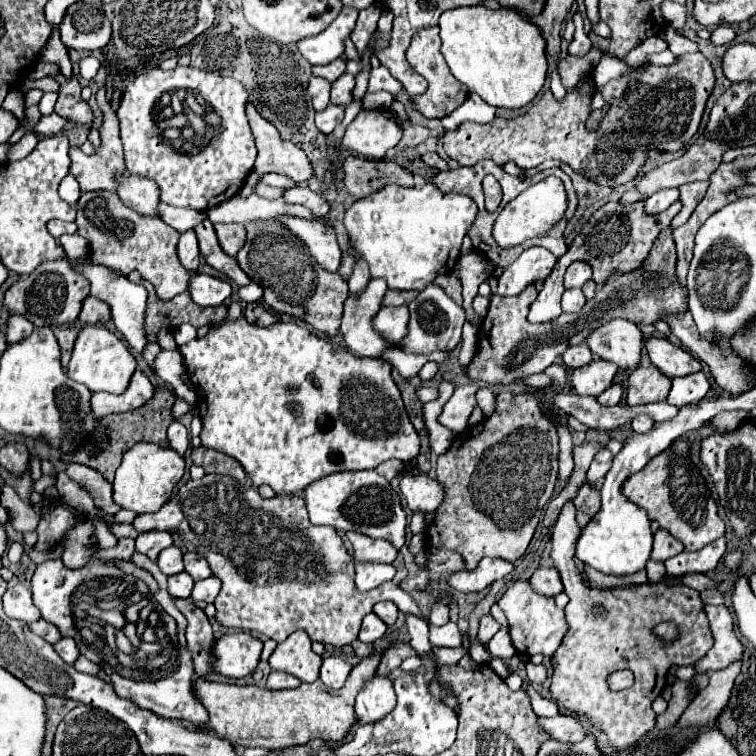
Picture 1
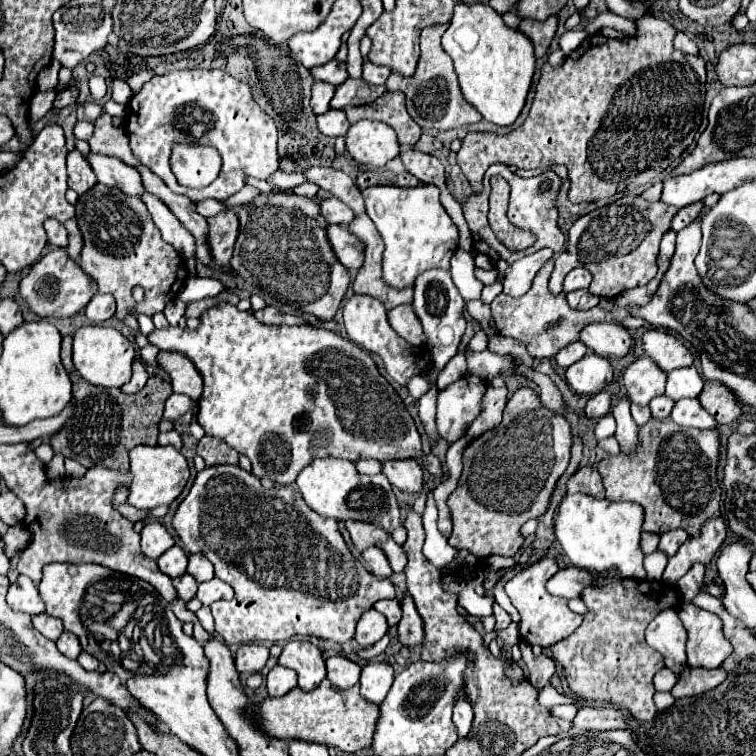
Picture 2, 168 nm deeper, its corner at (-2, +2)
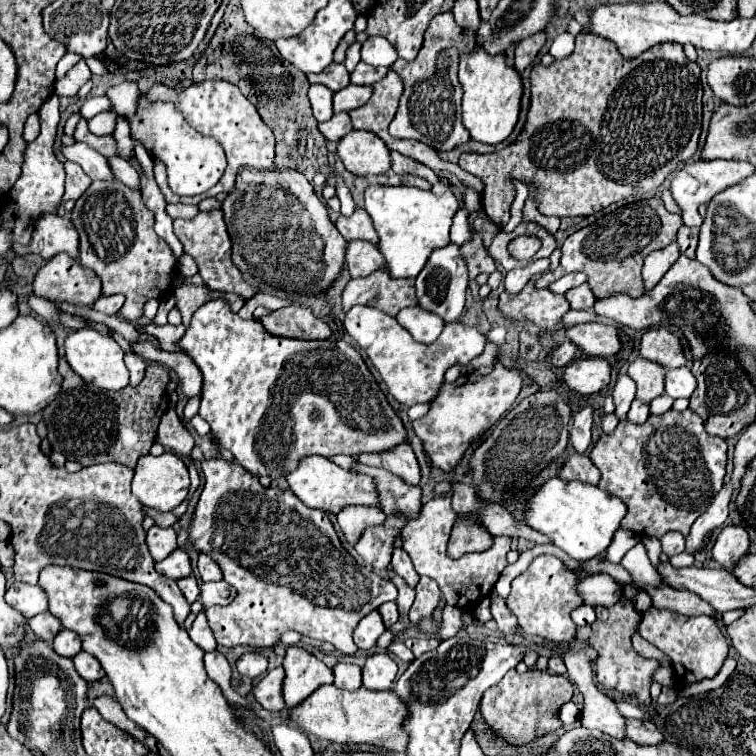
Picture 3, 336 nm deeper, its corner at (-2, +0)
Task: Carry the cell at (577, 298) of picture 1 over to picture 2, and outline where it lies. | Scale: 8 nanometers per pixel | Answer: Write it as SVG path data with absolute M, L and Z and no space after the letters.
M577 289L577 291L567 293L567 301L573 309L591 309L599 305L599 297L589 293L587 289Z

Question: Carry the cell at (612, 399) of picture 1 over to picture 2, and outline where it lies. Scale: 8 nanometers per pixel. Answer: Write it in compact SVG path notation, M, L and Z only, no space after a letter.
M601 391L601 393L593 395L593 397L587 401L583 413L585 413L585 417L589 417L589 419L599 419L599 417L607 415L609 409L611 409L611 395L609 395L607 391Z

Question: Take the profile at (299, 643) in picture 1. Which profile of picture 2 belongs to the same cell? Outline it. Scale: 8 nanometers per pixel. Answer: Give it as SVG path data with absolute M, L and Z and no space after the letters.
M289 641L279 657L279 665L297 671L297 687L301 691L315 689L327 675L321 651L309 641Z

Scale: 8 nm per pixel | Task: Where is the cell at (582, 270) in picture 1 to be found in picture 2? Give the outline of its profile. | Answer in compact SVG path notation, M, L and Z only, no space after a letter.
M571 269L563 281L563 291L575 291L575 289L583 289L589 287L591 283L591 273L587 269Z

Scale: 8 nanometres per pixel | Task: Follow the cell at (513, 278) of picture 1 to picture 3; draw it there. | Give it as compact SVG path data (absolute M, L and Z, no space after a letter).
M537 259L533 263L529 263L527 267L519 267L513 269L505 275L505 291L511 295L519 295L523 291L523 287L539 273L545 273L549 269L549 259Z

